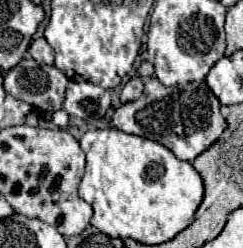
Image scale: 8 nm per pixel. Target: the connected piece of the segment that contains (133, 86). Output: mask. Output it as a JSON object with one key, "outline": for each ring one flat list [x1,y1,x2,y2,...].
{"outline":[[140,77,130,79,130,81,124,85,122,93,120,93,120,101,122,101,122,103,136,101,136,99,142,95,142,89,144,89,144,83,142,83,142,79,140,79]]}

